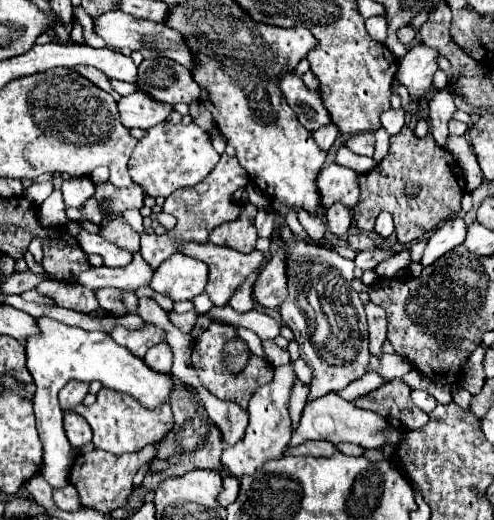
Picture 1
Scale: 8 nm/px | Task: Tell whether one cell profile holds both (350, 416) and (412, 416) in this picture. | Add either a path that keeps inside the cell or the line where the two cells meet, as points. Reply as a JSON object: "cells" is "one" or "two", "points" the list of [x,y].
{"cells":"two","points":[[353,401],[357,408],[376,412],[389,420],[395,428],[405,432]]}

